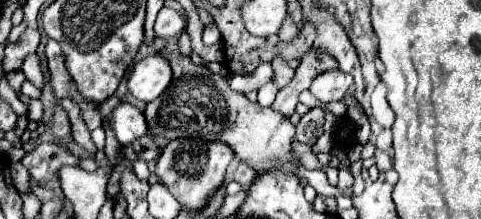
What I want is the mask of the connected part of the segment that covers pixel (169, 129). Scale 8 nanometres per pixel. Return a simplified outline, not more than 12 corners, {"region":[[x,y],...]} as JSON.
{"region":[[163,55],[153,137],[221,141],[257,173],[299,161],[295,127],[207,67]]}

